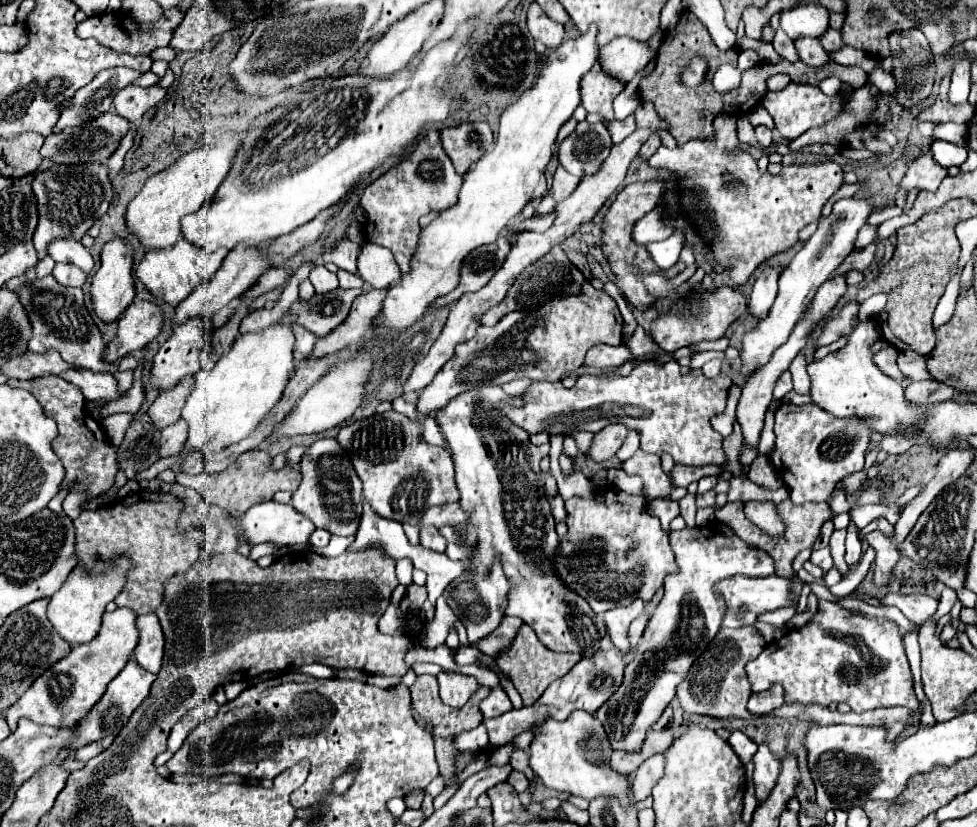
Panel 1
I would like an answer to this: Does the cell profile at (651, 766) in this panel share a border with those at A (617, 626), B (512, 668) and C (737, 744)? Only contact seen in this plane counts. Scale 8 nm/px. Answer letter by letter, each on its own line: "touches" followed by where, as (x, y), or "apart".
A: apart
B: apart
C: apart

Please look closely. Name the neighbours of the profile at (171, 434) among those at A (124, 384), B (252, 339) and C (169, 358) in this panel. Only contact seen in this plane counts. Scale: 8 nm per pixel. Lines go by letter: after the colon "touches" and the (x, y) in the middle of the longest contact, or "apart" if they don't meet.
A: apart
B: touches (187, 431)
C: apart

